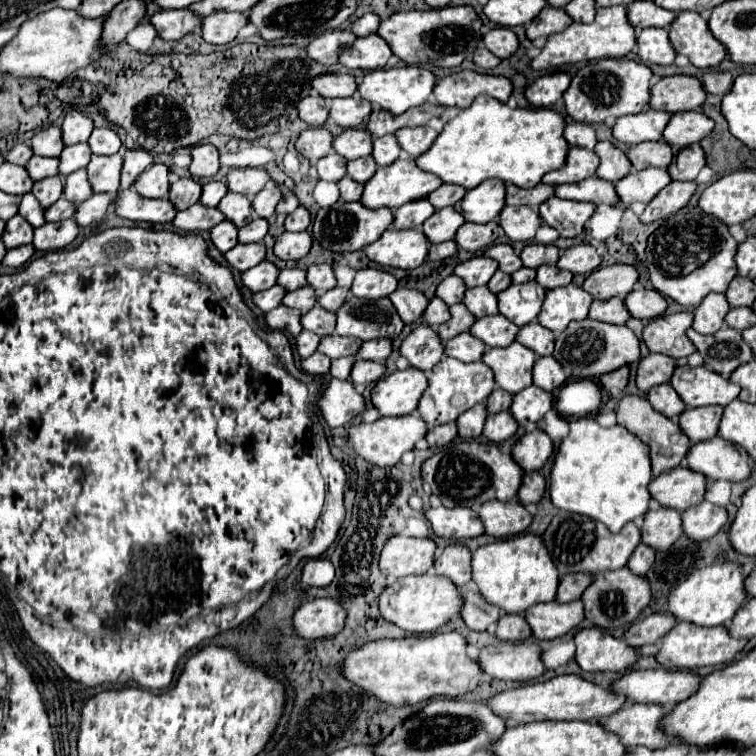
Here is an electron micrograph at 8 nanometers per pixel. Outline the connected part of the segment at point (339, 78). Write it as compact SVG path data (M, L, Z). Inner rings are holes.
M326 73L326 75L318 75L312 81L312 87L326 99L334 99L334 97L350 97L356 93L358 85L356 79L352 75L334 75L334 73Z

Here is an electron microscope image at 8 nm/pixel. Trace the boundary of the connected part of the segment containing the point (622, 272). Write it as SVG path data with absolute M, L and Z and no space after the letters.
M616 263L590 273L582 287L594 299L610 299L610 297L626 297L634 289L636 281L638 271L632 265Z

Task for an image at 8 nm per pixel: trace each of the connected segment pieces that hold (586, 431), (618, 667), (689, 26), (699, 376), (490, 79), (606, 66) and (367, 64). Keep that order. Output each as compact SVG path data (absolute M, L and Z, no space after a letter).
M582 417L570 421L570 433L558 449L550 473L550 497L558 509L588 515L618 533L628 521L648 511L650 479L650 457L644 441L638 441L622 425L606 429L592 417Z
M598 627L580 629L576 641L576 663L584 671L626 671L638 661L638 649L604 633Z
M682 11L670 25L670 43L676 53L690 57L696 67L716 67L724 61L726 49L712 37L708 23L696 11Z
M706 365L702 367L676 367L672 377L672 387L686 403L686 407L702 407L702 405L728 405L740 393L740 387L730 379L712 373Z
M458 71L440 79L434 87L436 101L444 107L470 107L478 95L490 95L502 103L512 95L512 81L478 71Z
M604 59L588 61L572 77L570 87L564 91L564 103L570 117L584 123L600 123L608 117L622 117L630 113L640 113L650 103L650 79L652 71L646 63L634 59Z
M380 35L356 39L354 45L340 53L340 63L350 69L380 69L392 57L390 45Z

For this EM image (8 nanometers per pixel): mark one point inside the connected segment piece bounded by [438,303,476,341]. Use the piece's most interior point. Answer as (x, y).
(461, 320)

